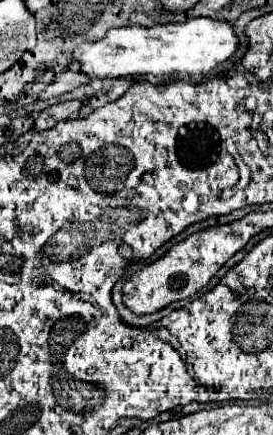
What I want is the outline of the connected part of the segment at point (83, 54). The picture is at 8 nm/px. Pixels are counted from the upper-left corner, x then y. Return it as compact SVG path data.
M190 18L186 22L158 24L152 28L146 26L124 26L110 28L102 40L84 42L72 52L72 66L80 74L90 78L122 78L138 74L188 74L198 78L208 74L214 66L228 60L238 48L234 28L230 22L212 20L212 18Z

